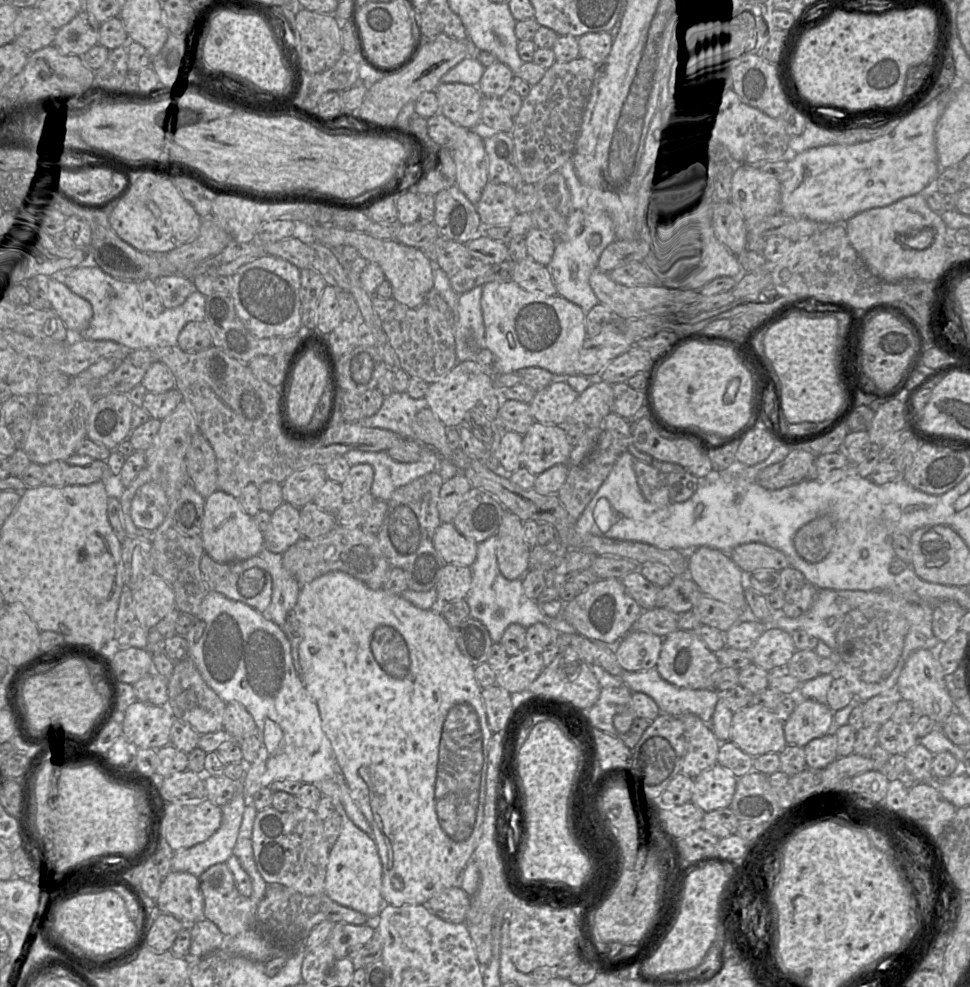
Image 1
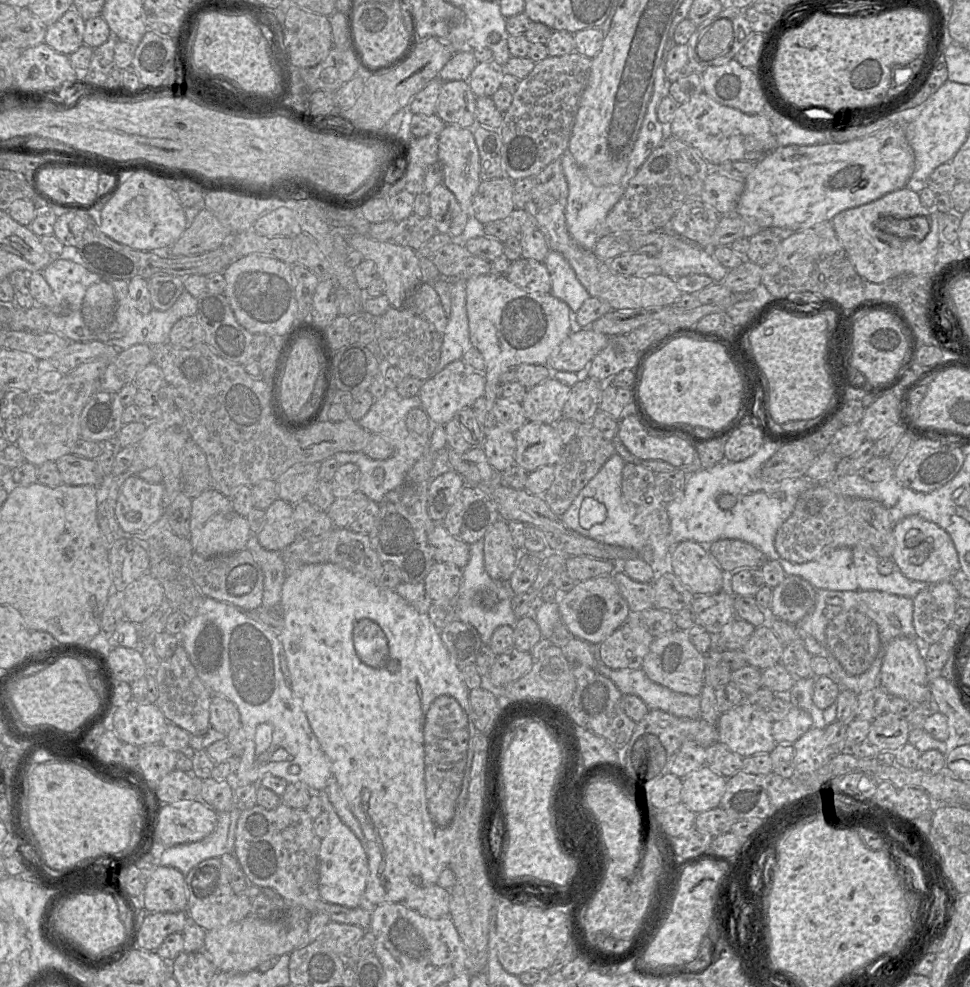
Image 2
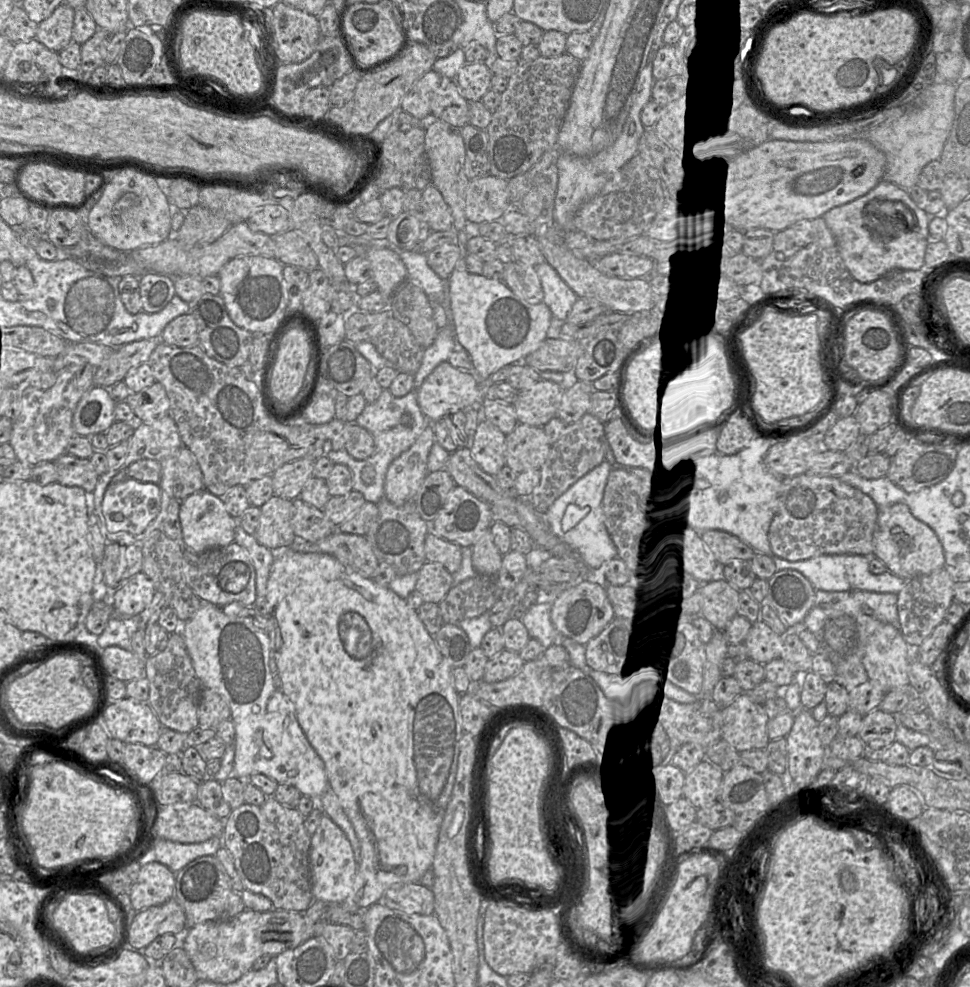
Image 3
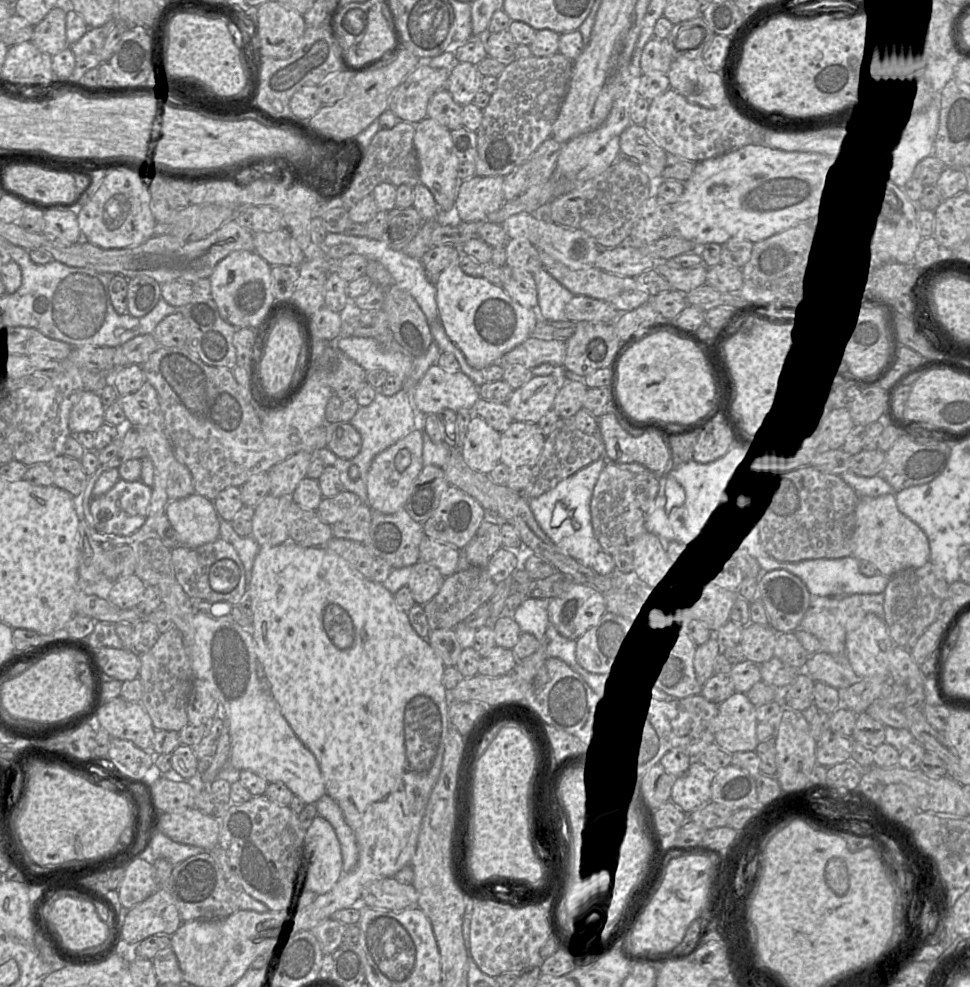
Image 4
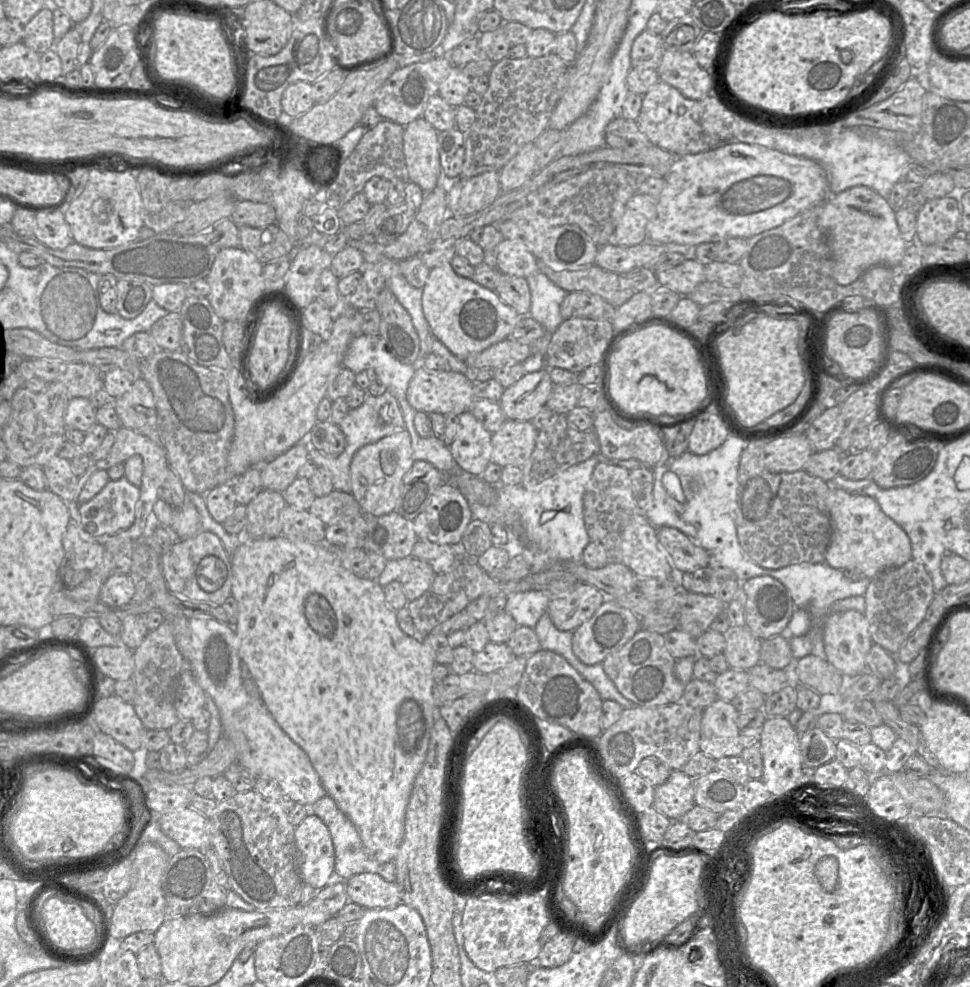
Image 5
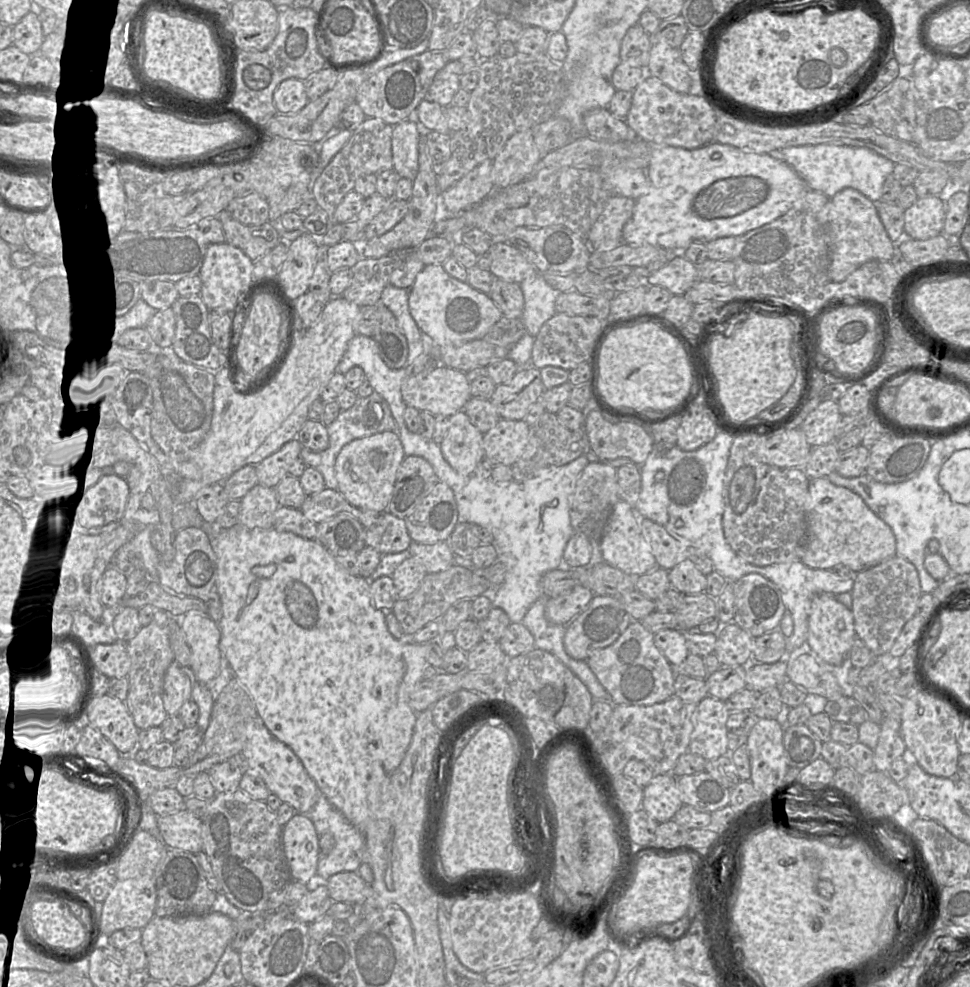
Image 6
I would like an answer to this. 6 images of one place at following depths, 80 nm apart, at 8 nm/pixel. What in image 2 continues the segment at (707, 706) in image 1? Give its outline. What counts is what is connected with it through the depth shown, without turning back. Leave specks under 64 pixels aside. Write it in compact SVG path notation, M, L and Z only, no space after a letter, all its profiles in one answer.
M594 663L594 670L609 678L623 695L639 697L650 711L665 711L678 717L699 717L701 699L674 692L652 682L640 669L613 670Z

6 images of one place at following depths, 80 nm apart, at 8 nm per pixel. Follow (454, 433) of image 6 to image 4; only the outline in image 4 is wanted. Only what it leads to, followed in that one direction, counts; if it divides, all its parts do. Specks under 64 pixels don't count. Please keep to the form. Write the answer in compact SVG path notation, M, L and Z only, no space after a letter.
M473 416L459 451L473 470L487 474L500 462L501 433L479 416Z

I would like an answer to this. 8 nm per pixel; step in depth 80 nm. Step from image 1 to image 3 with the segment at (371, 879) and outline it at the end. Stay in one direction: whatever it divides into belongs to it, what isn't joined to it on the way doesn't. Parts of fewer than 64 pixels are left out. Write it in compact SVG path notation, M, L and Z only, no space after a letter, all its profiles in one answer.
M325 814L311 836L309 864L314 899L326 904L342 904L351 893L358 863L344 832Z

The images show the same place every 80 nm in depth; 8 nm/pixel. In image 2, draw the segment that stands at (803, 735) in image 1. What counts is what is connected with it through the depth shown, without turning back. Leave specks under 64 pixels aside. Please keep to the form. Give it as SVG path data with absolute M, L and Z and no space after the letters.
M792 707L783 719L773 723L773 736L777 744L794 744L812 727L812 717L800 708Z

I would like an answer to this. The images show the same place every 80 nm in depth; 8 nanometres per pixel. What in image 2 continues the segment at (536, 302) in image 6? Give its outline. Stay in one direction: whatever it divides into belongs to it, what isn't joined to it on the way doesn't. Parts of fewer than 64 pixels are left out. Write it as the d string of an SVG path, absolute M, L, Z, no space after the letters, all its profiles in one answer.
M550 250L543 263L551 278L550 294L564 301L576 313L590 295L569 262L560 253Z

